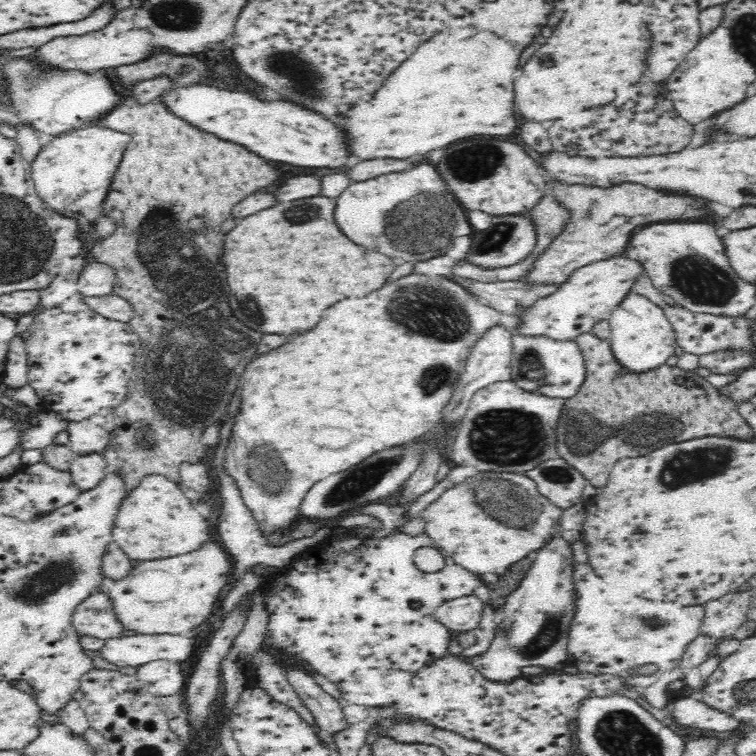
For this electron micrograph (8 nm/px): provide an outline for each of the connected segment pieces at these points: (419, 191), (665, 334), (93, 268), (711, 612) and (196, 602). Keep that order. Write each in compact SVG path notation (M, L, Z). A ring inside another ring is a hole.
M418 164L414 170L388 173L362 182L354 181L338 196L334 218L338 228L354 244L390 258L416 258L414 261L425 261L426 258L430 260L446 252L450 252L457 261L466 260L473 235L471 226L467 224L466 210L462 210L462 206L454 202L454 194L446 190L446 182L430 164Z
M632 290L626 294L622 303L611 312L610 344L614 357L621 365L634 372L644 372L662 366L676 352L676 334L665 310L650 298Z
M91 260L80 274L78 291L86 297L107 296L113 293L116 279L115 270L108 264Z
M750 589L730 592L706 602L703 605L705 616L701 634L720 641L731 637L748 620L748 607L753 593Z
M215 536L200 550L162 558L135 562L130 574L122 580L102 582L101 590L110 594L118 619L128 630L147 635L184 635L200 626L214 610L222 590L230 584L234 560L224 543Z

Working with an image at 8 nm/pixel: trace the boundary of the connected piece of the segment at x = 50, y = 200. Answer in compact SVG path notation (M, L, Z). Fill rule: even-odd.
M100 124L84 130L70 130L56 136L31 162L31 175L36 192L54 210L70 212L72 216L86 218L88 210L100 206L126 150L130 134Z

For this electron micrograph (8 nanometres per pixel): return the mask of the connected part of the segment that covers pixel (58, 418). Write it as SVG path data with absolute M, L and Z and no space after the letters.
M37 410L35 412L36 426L24 425L20 436L20 446L25 450L44 450L54 445L58 432L68 429L69 420L61 414Z

